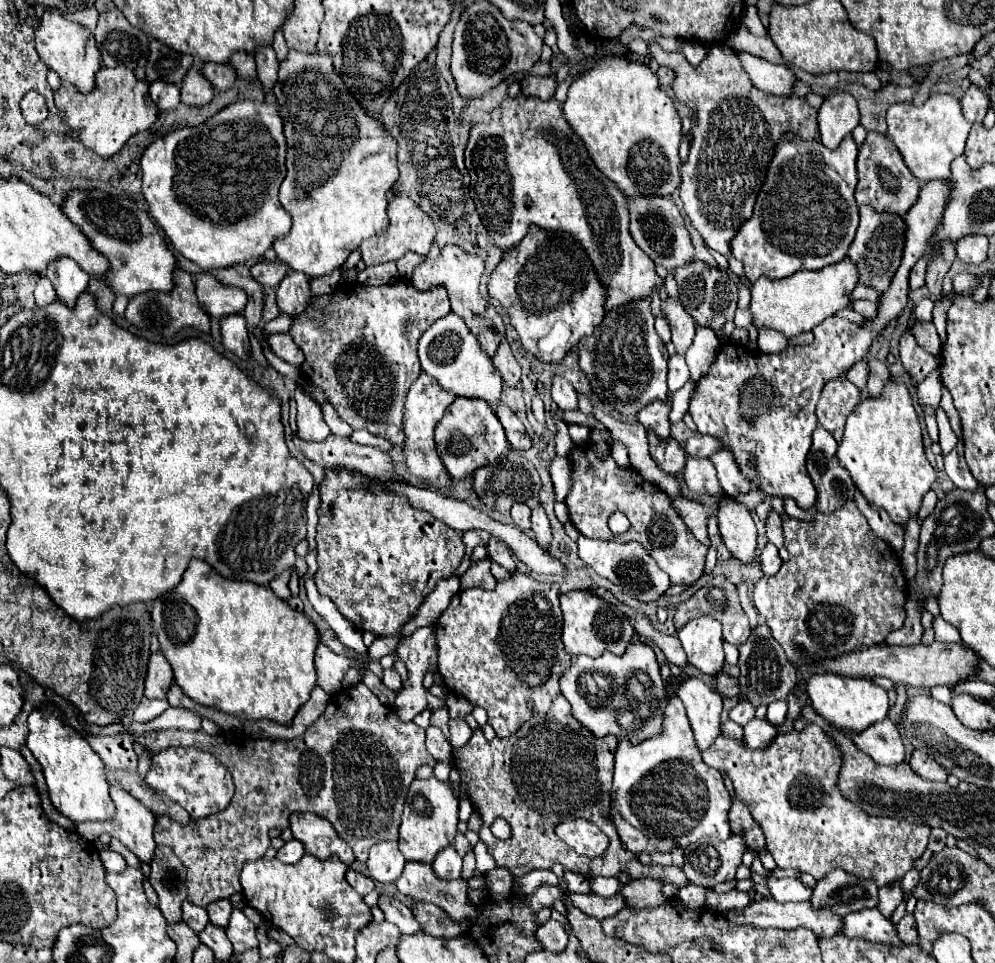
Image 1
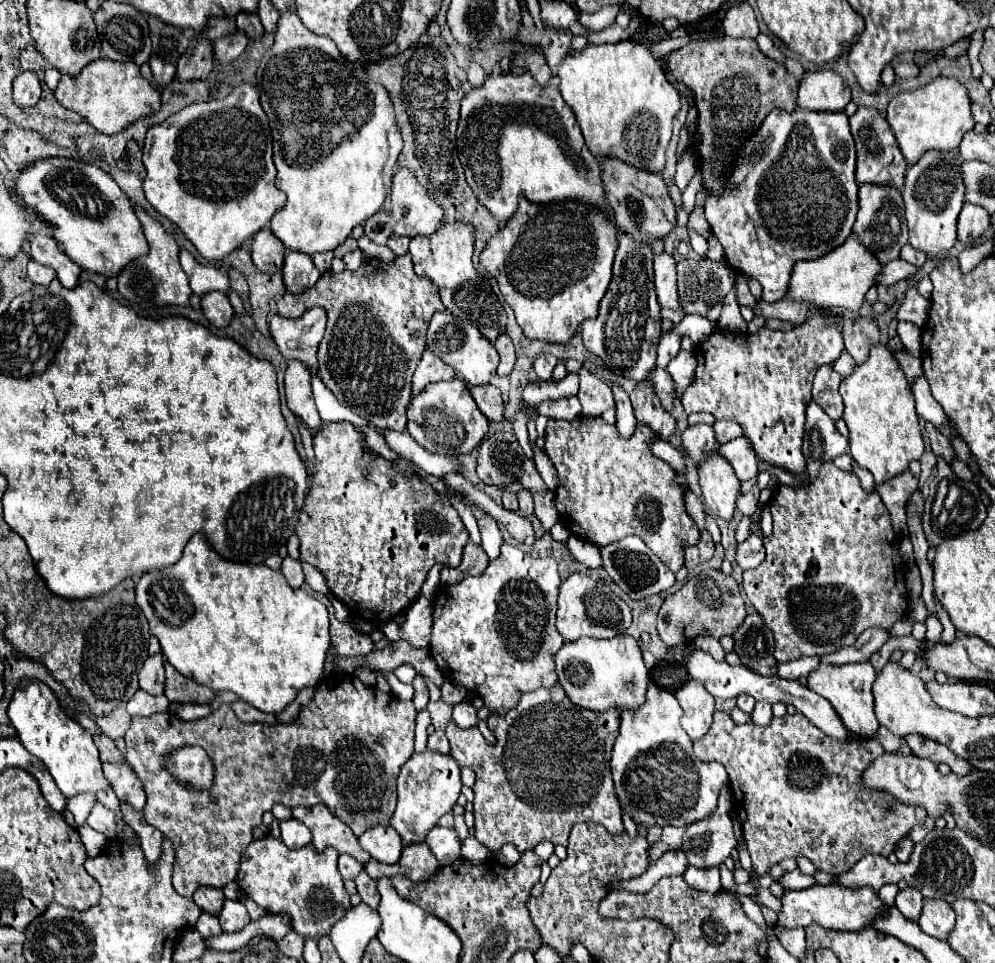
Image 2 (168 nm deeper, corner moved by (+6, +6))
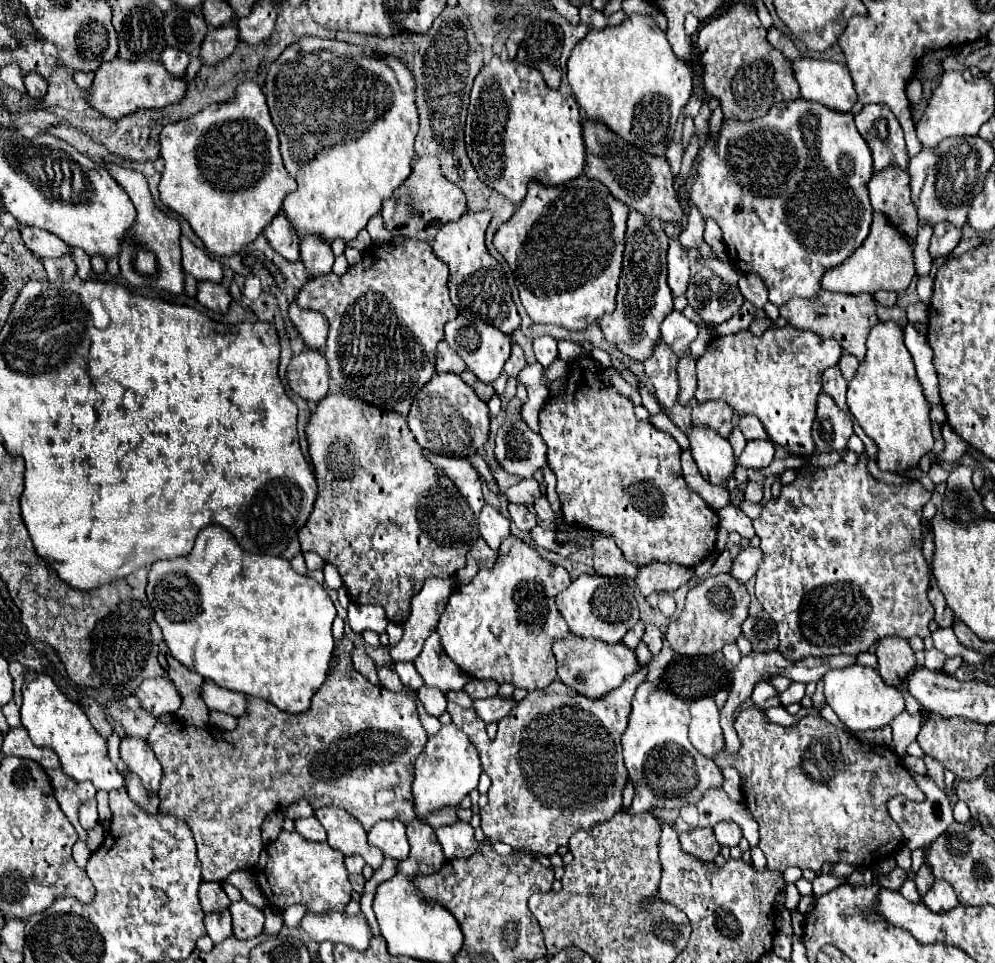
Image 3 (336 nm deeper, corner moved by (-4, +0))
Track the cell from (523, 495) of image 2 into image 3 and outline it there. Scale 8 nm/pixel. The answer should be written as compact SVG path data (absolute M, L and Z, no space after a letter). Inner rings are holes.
M530 478L530 480L520 480L516 486L512 486L508 492L506 492L506 498L510 502L518 502L518 504L526 504L528 508L534 506L534 502L542 496L540 492L540 484Z

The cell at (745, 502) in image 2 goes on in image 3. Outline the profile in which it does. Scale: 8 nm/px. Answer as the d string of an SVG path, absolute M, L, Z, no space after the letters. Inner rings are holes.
M750 482L750 484L746 486L746 490L744 490L744 496L746 496L746 500L748 500L748 502L758 504L758 502L764 498L762 484L758 484L758 482Z

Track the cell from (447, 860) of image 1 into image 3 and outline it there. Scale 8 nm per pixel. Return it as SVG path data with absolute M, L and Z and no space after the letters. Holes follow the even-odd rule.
M456 822L452 826L440 826L436 830L436 836L448 860L468 858L478 848L478 842L474 838L474 828L466 822Z

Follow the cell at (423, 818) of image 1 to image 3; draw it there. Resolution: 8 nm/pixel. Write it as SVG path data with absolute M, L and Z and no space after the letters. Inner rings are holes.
M454 724L442 726L436 736L428 738L422 754L416 758L412 784L416 818L424 820L434 810L440 810L444 806L458 806L478 786L480 774L480 758L468 736L464 736L464 732L458 730Z

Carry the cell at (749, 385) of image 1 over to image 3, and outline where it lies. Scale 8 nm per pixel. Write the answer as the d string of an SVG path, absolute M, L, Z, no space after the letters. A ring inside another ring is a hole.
M772 324L762 336L754 336L746 330L730 336L716 336L710 340L706 352L698 358L696 364L696 400L700 400L700 404L704 400L724 400L736 412L736 416L758 416L766 428L766 434L776 446L784 446L794 456L810 458L816 452L810 430L816 412L816 398L822 392L822 372L830 366L836 366L840 356L842 348L836 344L836 340L824 340L814 332L798 330L794 326L778 328Z

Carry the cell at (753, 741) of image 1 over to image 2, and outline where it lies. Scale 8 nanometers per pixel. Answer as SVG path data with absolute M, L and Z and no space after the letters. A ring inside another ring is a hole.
M756 702L756 708L752 712L752 722L760 724L760 726L768 726L772 720L772 704L770 702Z

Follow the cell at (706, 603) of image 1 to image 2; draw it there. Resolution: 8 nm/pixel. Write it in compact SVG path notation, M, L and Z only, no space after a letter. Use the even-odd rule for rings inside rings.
M706 568L692 576L680 590L666 596L656 618L656 630L666 646L676 646L694 640L704 630L714 638L732 634L736 626L742 624L744 616L746 608L736 580L732 576L724 576L716 568Z

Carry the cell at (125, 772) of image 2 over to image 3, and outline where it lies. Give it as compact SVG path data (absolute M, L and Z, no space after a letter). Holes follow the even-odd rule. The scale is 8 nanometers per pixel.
M124 736L120 742L120 756L128 770L142 780L142 786L148 794L156 794L162 780L162 768L154 752L148 748L144 738Z

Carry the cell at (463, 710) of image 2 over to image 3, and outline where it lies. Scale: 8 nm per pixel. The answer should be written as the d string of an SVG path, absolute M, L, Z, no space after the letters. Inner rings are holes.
M492 696L492 698L486 698L486 700L474 700L472 708L480 716L480 720L484 720L486 724L490 724L490 722L502 720L514 708L514 704L516 702L512 698L500 700L498 696Z

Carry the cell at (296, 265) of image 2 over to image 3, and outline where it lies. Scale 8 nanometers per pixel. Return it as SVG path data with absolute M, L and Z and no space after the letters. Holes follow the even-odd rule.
M306 236L300 242L300 260L304 260L304 268L308 268L308 278L316 278L332 272L334 254L330 250L330 244L314 236Z

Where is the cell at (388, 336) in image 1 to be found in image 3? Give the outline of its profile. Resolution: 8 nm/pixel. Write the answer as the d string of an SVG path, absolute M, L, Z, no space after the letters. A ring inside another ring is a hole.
M406 238L404 244L372 244L364 250L360 264L350 266L344 276L310 278L300 290L296 304L304 310L316 310L328 318L330 332L324 356L328 360L330 378L348 396L356 396L366 404L394 410L408 416L416 392L434 376L436 346L444 338L444 324L458 316L448 296L448 266L440 262L428 242Z

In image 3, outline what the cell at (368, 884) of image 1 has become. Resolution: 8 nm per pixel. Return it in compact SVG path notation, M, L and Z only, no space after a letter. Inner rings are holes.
M348 856L348 858L344 858L344 864L346 864L348 874L362 874L362 868L366 862L362 856Z

